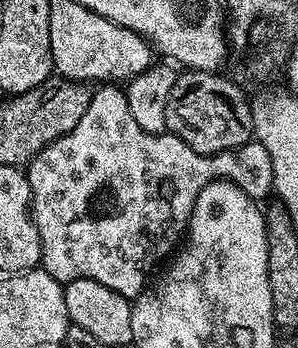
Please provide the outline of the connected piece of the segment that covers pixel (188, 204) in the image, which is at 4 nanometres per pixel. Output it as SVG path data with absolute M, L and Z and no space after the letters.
M111 82L92 91L89 110L85 110L81 122L77 122L69 134L57 138L57 142L45 146L45 150L26 165L25 171L31 191L31 216L41 238L43 271L62 285L77 278L101 282L101 286L117 290L117 294L130 301L142 294L149 284L147 275L155 267L158 269L184 239L197 194L201 194L209 182L231 180L256 202L266 201L275 186L273 162L269 162L269 150L265 150L265 146L248 142L232 152L203 156L168 131L141 130L133 114L129 114L126 91Z

